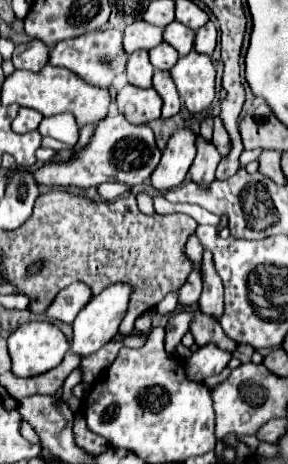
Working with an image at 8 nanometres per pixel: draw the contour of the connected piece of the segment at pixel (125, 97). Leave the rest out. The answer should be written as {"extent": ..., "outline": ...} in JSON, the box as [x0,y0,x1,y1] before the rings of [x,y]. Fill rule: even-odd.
{"extent":[116,86,162,124],"outline":[[[124,86],[116,96],[116,106],[126,120],[132,124],[148,124],[152,120],[160,118],[162,98],[152,88],[136,88],[136,86]]]}

